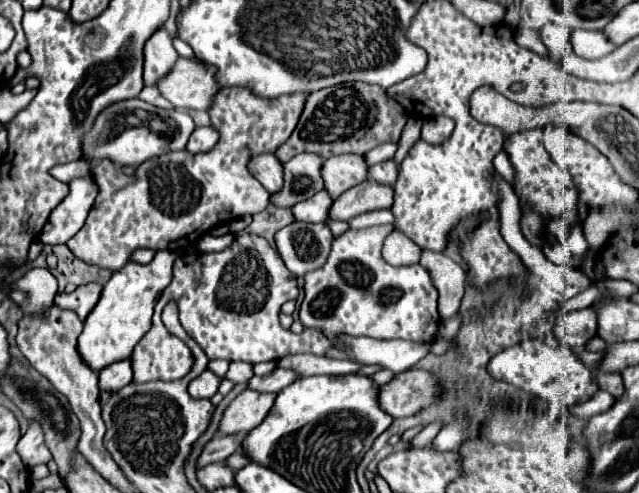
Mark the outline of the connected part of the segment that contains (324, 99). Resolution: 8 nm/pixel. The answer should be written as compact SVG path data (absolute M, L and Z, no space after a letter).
M343 83L329 89L315 91L307 97L303 115L293 131L293 135L275 151L281 163L287 163L297 153L319 153L321 157L341 155L341 153L361 153L365 155L373 147L401 137L401 129L407 123L407 113L401 105L395 105L379 85L367 83Z

